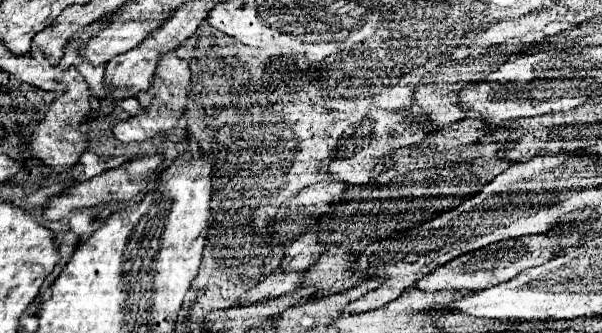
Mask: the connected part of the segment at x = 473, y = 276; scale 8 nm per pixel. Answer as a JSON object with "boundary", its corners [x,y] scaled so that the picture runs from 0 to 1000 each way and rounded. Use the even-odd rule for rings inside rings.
{"boundary":[[[935,691],[929,703],[925,697],[882,703],[882,709],[862,709],[862,715],[849,715],[849,721],[832,721],[832,727],[812,733],[812,739],[806,739],[799,751],[769,763],[759,781],[749,781],[746,793],[729,799],[726,811],[719,811],[716,823],[699,835],[693,847],[693,865],[696,871],[709,871],[709,877],[729,877],[729,871],[806,871],[806,865],[816,865],[822,853],[849,841],[852,829],[859,829],[872,805],[905,793],[905,781],[915,781],[919,769],[925,769],[939,745],[958,739],[965,727],[965,715],[958,703],[962,703],[962,691]]]}

